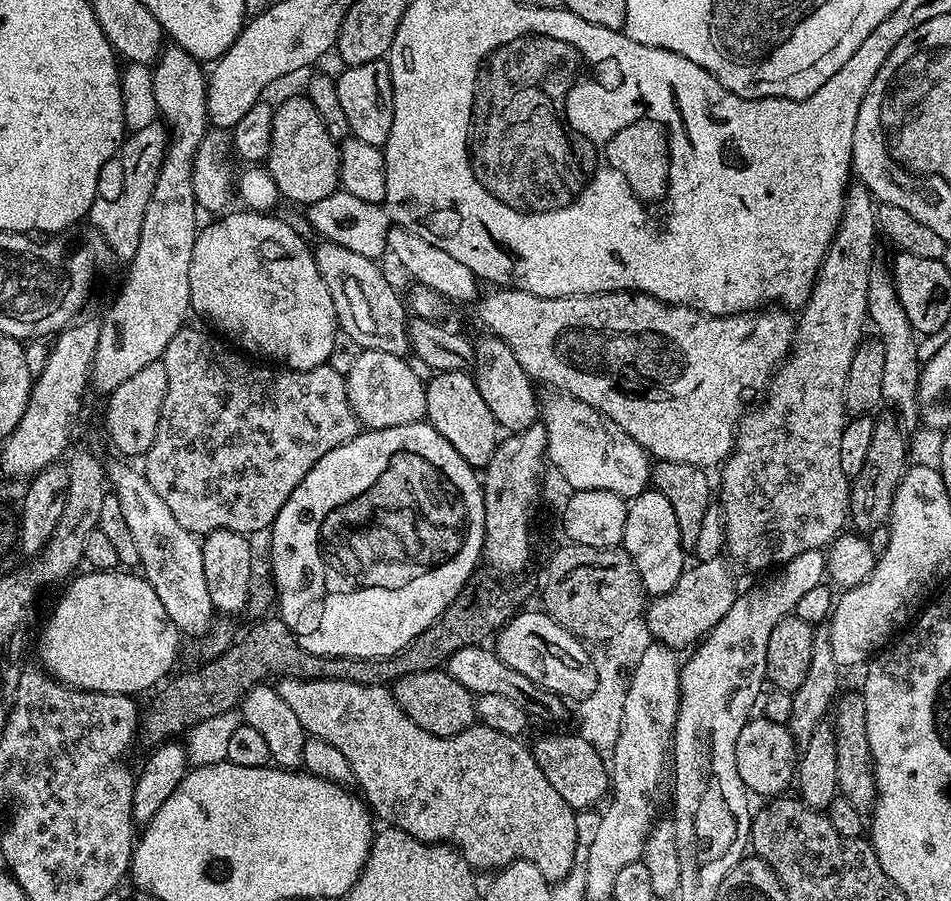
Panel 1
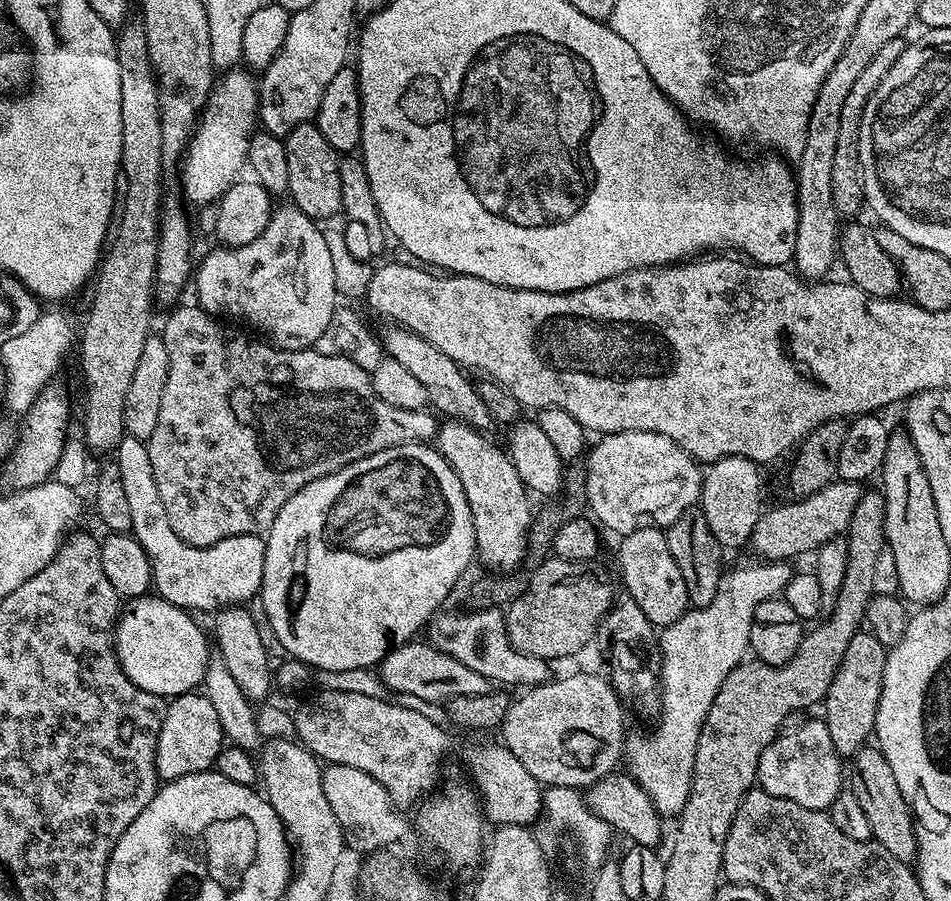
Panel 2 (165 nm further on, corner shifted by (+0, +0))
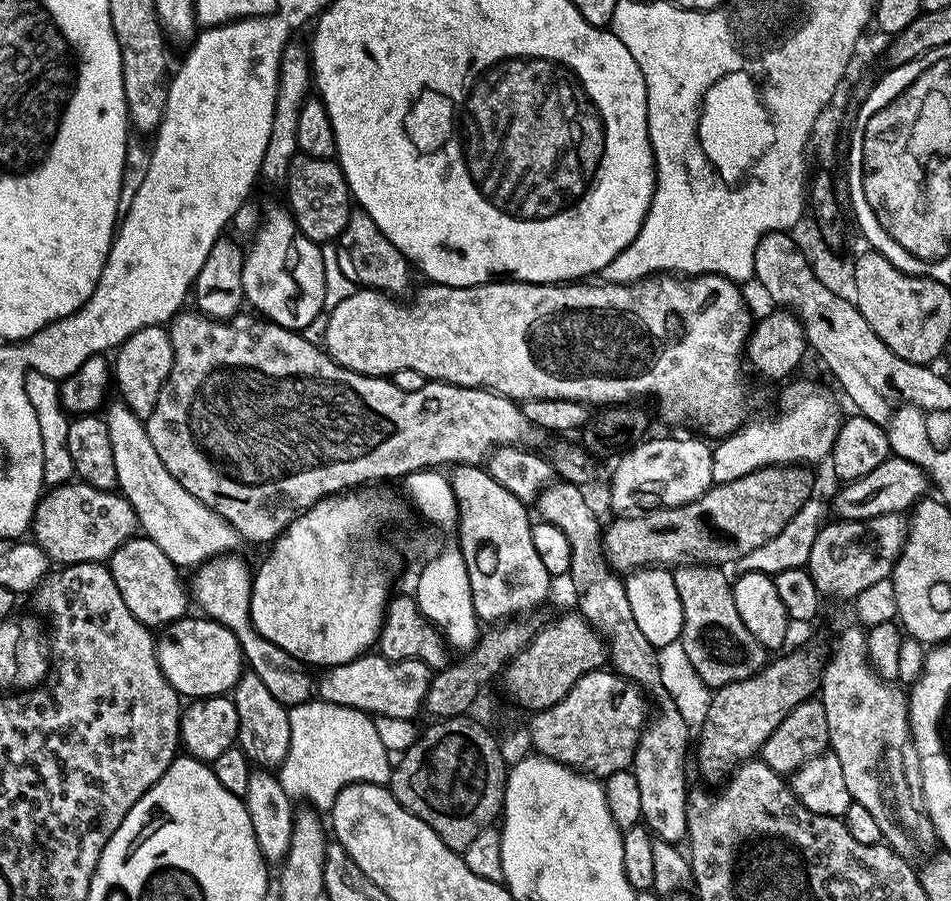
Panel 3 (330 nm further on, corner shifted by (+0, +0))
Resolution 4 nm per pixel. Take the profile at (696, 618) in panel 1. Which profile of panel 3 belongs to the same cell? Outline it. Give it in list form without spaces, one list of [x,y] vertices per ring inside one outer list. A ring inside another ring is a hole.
[[[892,454],[882,466],[870,470],[857,480],[849,480],[836,496],[836,516],[842,520],[865,520],[878,518],[882,514],[904,514],[930,492],[930,477],[922,466],[906,458]],[[929,488],[929,492],[928,492]]]

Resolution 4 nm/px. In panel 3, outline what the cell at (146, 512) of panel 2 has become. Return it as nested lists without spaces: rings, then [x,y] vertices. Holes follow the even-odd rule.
[[[225,554],[200,565],[195,569],[193,576],[193,580],[190,580],[193,601],[198,602],[203,615],[227,626],[235,634],[249,671],[256,673],[258,678],[269,687],[270,694],[287,707],[304,704],[311,699],[314,680],[306,674],[305,665],[287,654],[280,646],[274,645],[269,639],[262,638],[249,618],[253,577],[251,569],[248,570],[237,555]]]

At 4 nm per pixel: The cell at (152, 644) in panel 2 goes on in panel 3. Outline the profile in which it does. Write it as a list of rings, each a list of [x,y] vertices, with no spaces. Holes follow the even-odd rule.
[[[189,614],[183,620],[176,620],[167,625],[159,633],[156,641],[156,653],[158,654],[158,666],[162,666],[162,674],[170,686],[182,698],[203,698],[205,696],[222,696],[231,693],[232,687],[238,682],[238,678],[246,671],[246,663],[243,650],[239,646],[238,638],[216,620],[205,618],[200,614]]]

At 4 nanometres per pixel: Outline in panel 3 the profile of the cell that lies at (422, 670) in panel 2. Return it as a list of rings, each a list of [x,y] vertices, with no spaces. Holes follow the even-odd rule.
[[[365,654],[345,664],[329,668],[321,676],[324,677],[318,680],[319,699],[338,706],[362,710],[376,718],[385,716],[388,720],[408,720],[411,716],[421,715],[422,705],[428,693],[430,669],[417,660],[388,660],[379,654]]]

